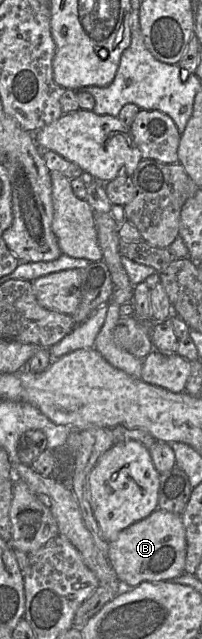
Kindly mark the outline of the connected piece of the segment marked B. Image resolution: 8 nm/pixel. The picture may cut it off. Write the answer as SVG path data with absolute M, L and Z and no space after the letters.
M156 509L109 542L108 560L124 588L134 588L144 581L168 581L181 576L186 553L186 530L181 515Z

